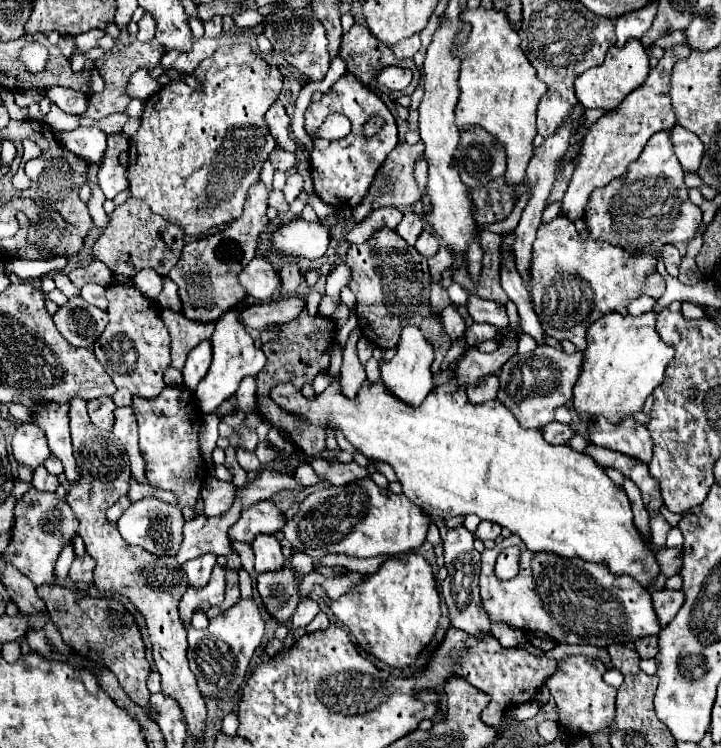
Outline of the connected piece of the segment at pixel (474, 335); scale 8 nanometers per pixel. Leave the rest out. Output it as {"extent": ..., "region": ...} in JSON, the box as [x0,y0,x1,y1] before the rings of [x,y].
{"extent":[466,324,498,346],"region":[[[472,324],[466,328],[466,344],[478,346],[484,340],[496,338],[496,334],[498,334],[498,328],[490,326],[490,324]]]}

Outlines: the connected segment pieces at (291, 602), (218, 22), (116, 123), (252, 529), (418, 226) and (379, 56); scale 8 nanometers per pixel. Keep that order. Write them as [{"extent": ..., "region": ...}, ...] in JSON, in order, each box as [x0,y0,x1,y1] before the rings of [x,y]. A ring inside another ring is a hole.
[{"extent":[256,552,314,622],"region":[[[292,552],[278,572],[262,572],[256,588],[262,592],[262,604],[278,622],[290,622],[300,602],[300,580],[314,570],[314,560],[302,552]]]},{"extent":[204,16,222,38],"region":[[[216,16],[216,18],[208,20],[208,22],[204,22],[204,30],[206,30],[206,34],[204,34],[206,38],[216,38],[222,32],[222,18]]]},{"extent":[80,114,128,134],"region":[[[112,114],[102,118],[100,122],[90,122],[90,118],[82,118],[80,116],[80,126],[96,126],[100,128],[104,134],[112,134],[112,132],[122,132],[124,124],[128,122],[128,114]]]},{"extent":[228,500,284,542],"region":[[[264,500],[254,506],[248,506],[242,512],[240,520],[228,530],[228,534],[232,540],[252,542],[258,534],[276,534],[284,526],[284,522],[284,512],[280,512],[274,502]]]},{"extent":[396,212,424,246],"region":[[[406,212],[404,218],[402,218],[402,222],[400,222],[400,226],[396,228],[398,236],[402,240],[406,240],[408,246],[414,246],[416,244],[416,240],[418,240],[418,236],[420,236],[422,230],[424,230],[424,224],[418,218],[418,214],[414,214],[414,212]]]},{"extent":[340,24,420,99],"region":[[[354,24],[352,28],[350,28],[350,32],[346,32],[344,36],[342,36],[342,46],[340,46],[340,58],[346,62],[346,70],[350,72],[350,74],[354,74],[362,84],[366,84],[372,90],[378,90],[380,92],[384,92],[389,95],[391,99],[398,99],[402,95],[410,94],[410,92],[414,92],[416,90],[416,86],[418,86],[418,80],[420,80],[420,72],[418,72],[418,68],[416,68],[416,64],[412,62],[412,60],[400,60],[400,58],[396,58],[394,54],[392,54],[392,50],[388,48],[388,46],[382,46],[382,42],[378,42],[372,34],[370,34],[370,30],[366,30],[366,26],[362,26],[362,24]],[[386,66],[402,66],[402,68],[408,68],[408,70],[412,70],[414,72],[414,78],[412,78],[412,84],[408,86],[408,90],[406,90],[406,94],[403,91],[400,92],[392,92],[388,88],[381,86],[377,83],[376,77],[378,76],[378,72],[382,70],[382,68],[386,68]]]}]

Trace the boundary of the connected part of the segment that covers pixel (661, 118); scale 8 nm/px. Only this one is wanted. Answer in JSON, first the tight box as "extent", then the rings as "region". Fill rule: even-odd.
{"extent":[562,44,692,222],"region":[[[676,44],[672,48],[666,48],[658,66],[650,70],[644,86],[636,88],[630,96],[624,98],[624,102],[616,110],[604,114],[588,128],[580,156],[578,156],[578,166],[562,198],[562,210],[568,214],[568,220],[576,222],[582,218],[586,202],[594,188],[606,186],[614,178],[620,178],[622,174],[626,174],[628,164],[640,156],[640,152],[644,150],[652,134],[660,130],[670,130],[676,124],[676,116],[670,104],[670,74],[672,74],[672,66],[678,60],[688,58],[690,52],[692,50],[686,44]]]}

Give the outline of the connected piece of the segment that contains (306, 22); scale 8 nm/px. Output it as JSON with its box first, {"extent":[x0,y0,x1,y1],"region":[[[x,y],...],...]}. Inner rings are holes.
{"extent":[234,6,330,82],"region":[[[310,6],[296,8],[296,10],[278,10],[270,16],[262,16],[256,8],[244,8],[240,14],[234,16],[234,22],[236,26],[246,26],[246,28],[264,24],[266,38],[272,42],[274,50],[282,54],[290,66],[298,68],[312,82],[320,82],[326,76],[328,66],[330,66],[328,40],[322,30],[322,24],[316,20],[314,14],[310,14]]]}

